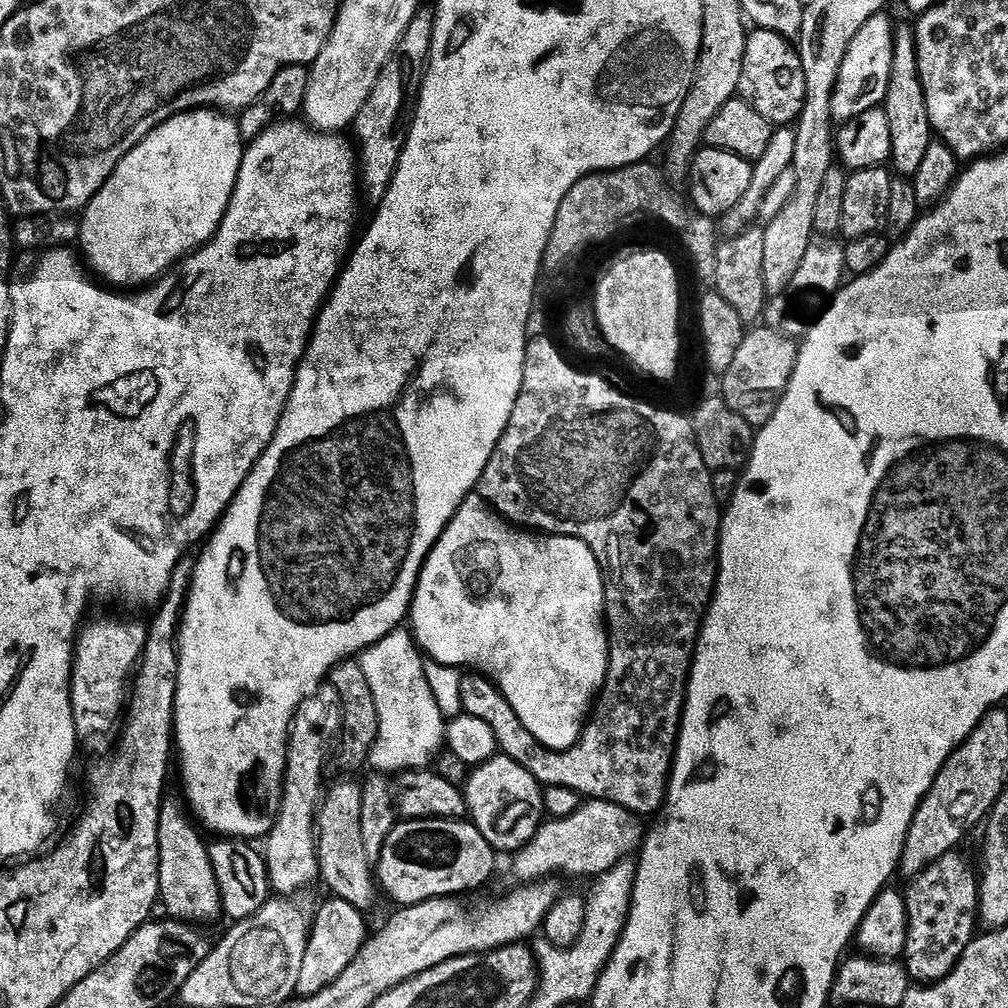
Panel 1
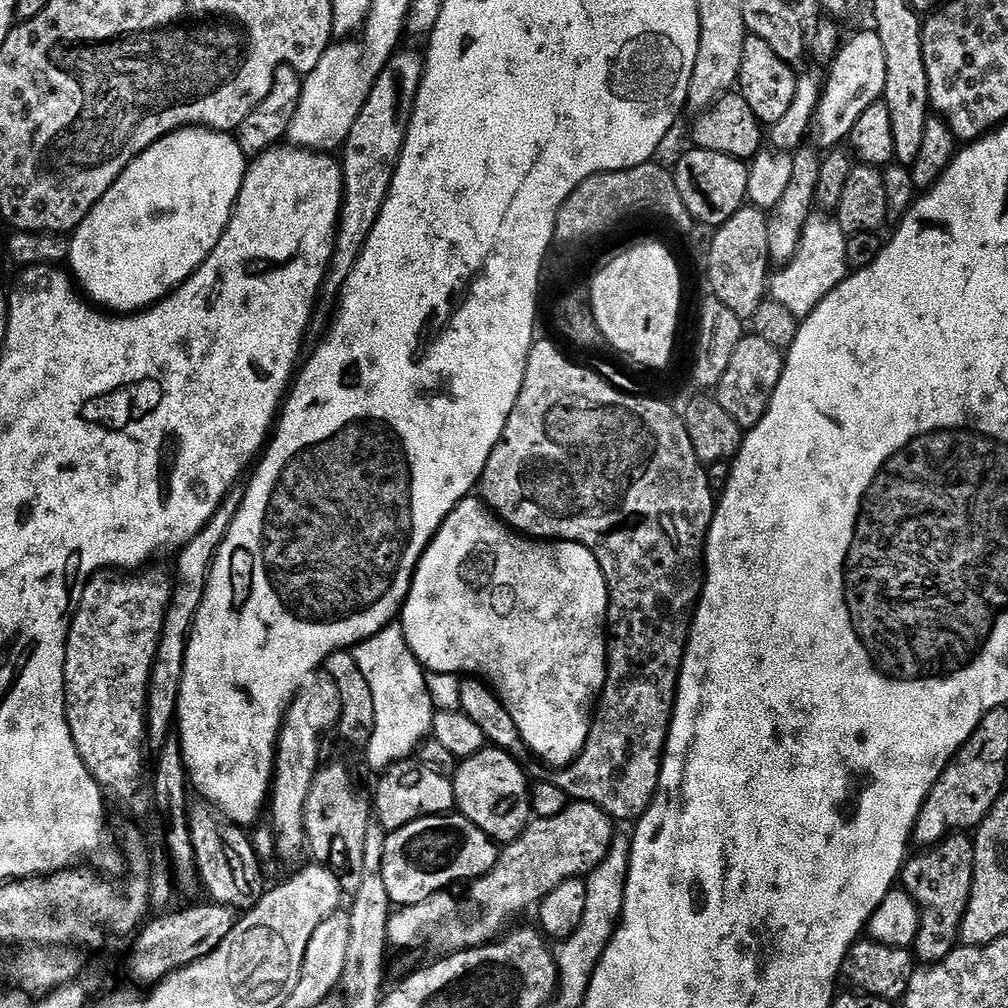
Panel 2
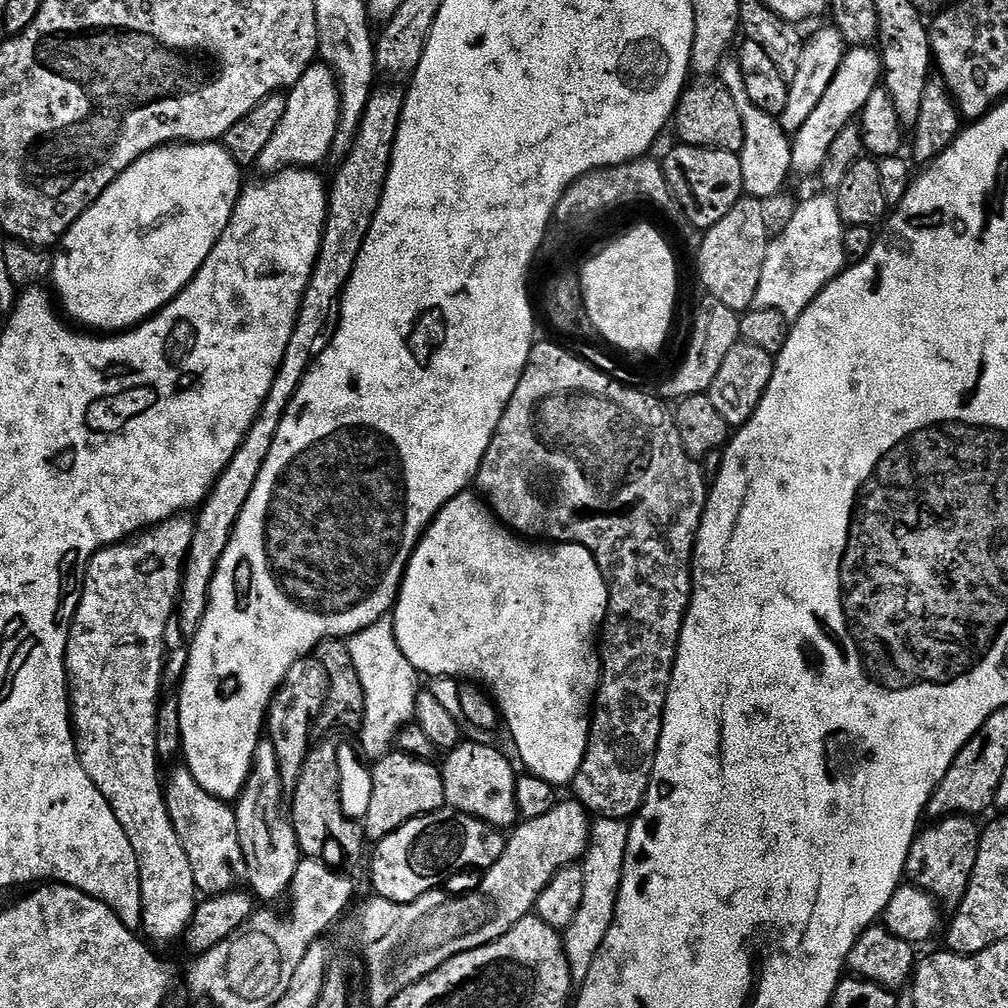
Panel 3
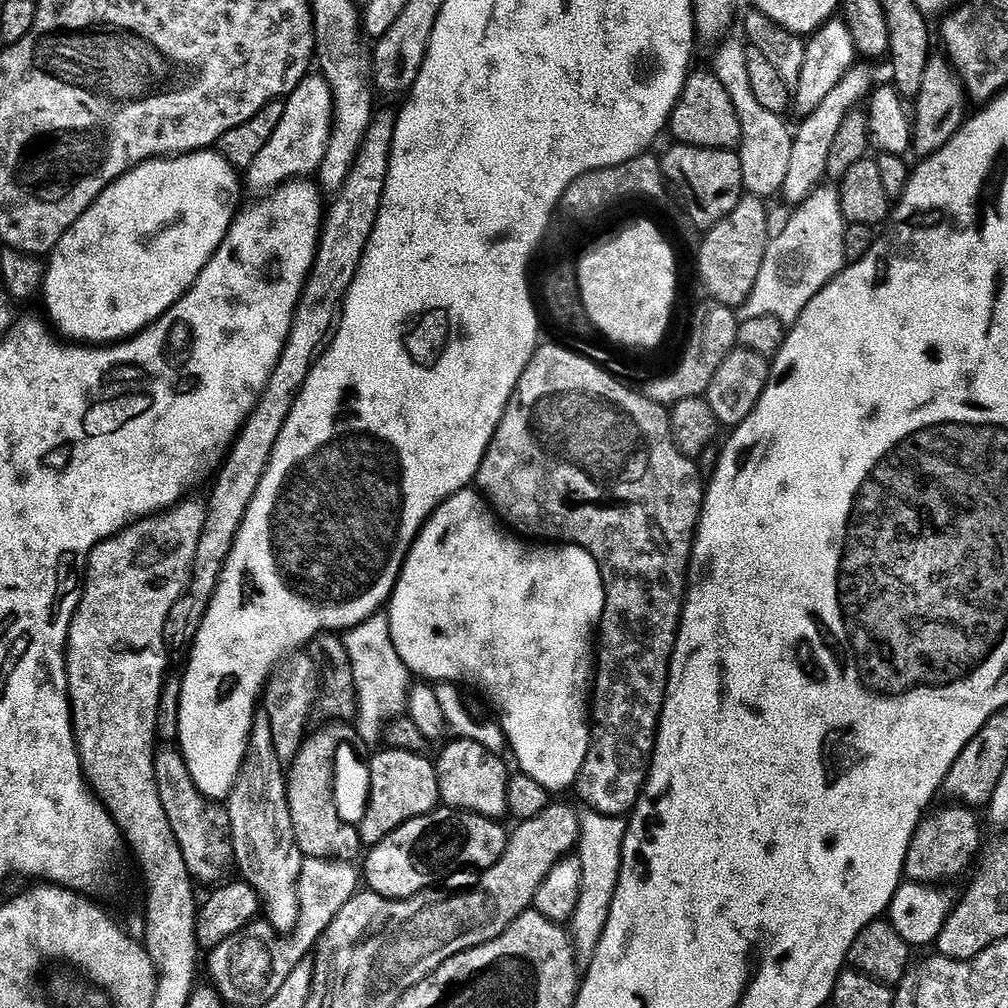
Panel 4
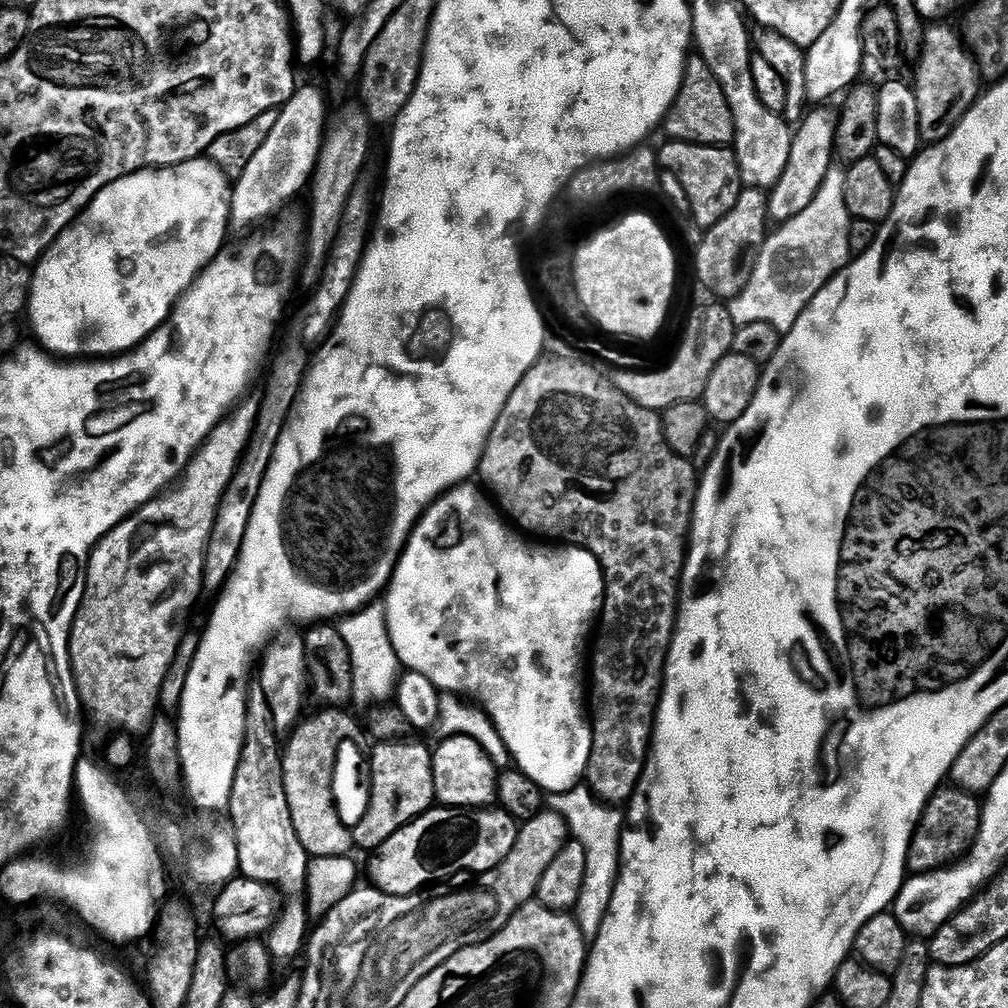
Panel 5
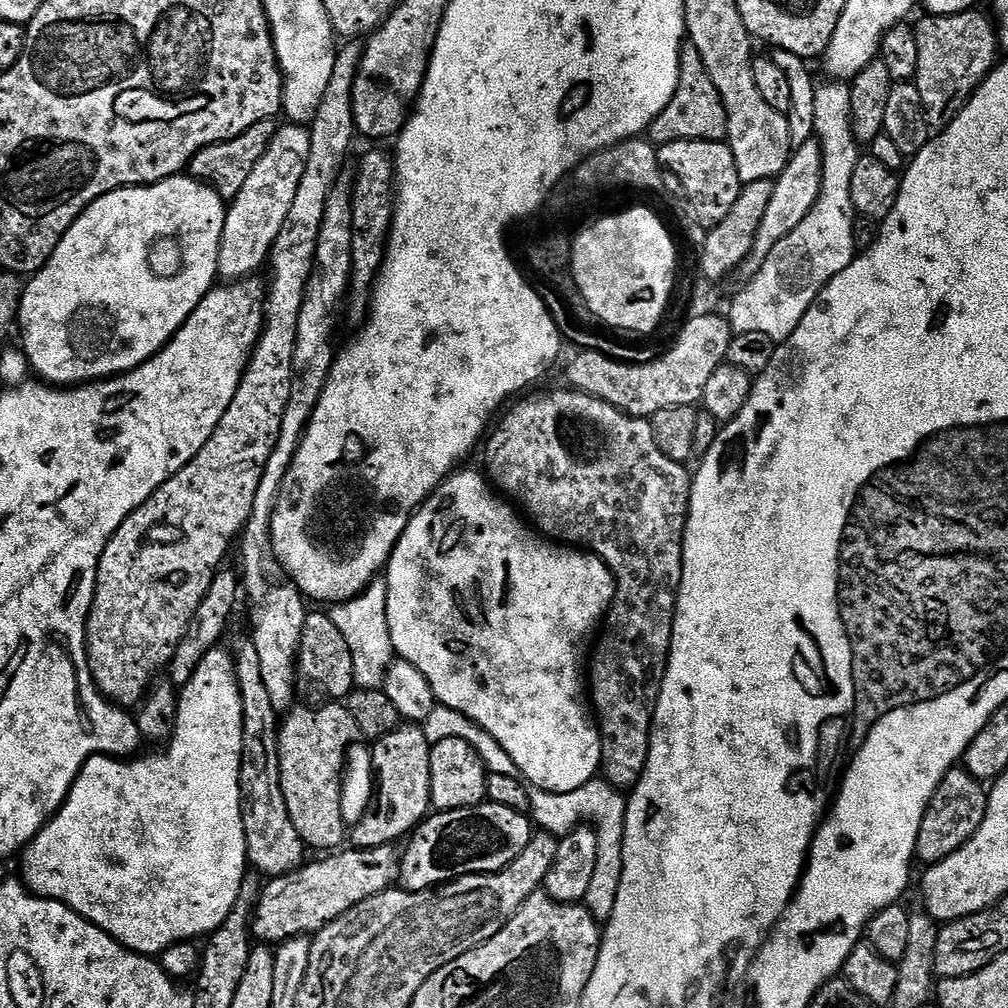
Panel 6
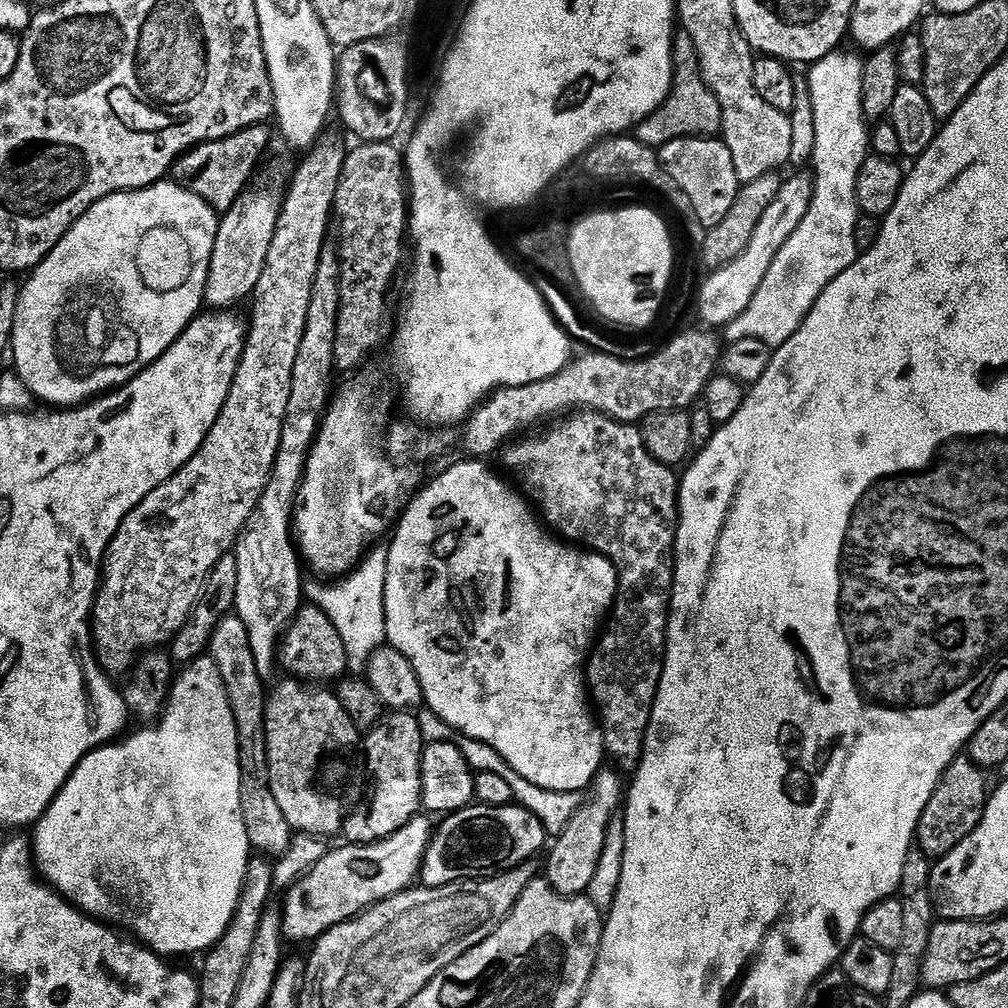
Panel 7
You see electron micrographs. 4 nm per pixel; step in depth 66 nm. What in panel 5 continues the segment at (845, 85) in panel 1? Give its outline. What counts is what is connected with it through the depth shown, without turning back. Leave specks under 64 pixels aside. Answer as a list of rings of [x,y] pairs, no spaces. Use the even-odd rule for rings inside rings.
[[[809,111],[800,121],[792,137],[790,158],[786,162],[786,170],[782,170],[782,178],[778,178],[776,187],[771,189],[768,198],[768,215],[773,221],[783,222],[802,214],[810,202],[818,194],[826,174],[834,166],[836,131],[834,120],[824,112]]]

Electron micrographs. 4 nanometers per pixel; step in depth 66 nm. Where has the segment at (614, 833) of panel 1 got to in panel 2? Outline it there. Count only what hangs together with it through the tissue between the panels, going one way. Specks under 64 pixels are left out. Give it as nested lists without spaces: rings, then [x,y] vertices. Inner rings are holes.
[[[579,802],[569,803],[568,807],[562,810],[562,814],[554,814],[554,818],[533,819],[528,829],[513,844],[503,845],[494,867],[481,877],[484,884],[480,884],[480,892],[476,892],[476,900],[472,900],[472,904],[484,904],[484,916],[472,916],[472,920],[460,920],[460,924],[448,924],[448,932],[440,936],[440,948],[449,948],[451,953],[454,953],[464,952],[468,948],[482,948],[493,943],[519,912],[526,911],[531,904],[532,907],[539,905],[544,896],[550,894],[550,890],[554,890],[554,886],[594,871],[612,845],[614,839],[612,827],[614,827],[612,817],[601,808]]]

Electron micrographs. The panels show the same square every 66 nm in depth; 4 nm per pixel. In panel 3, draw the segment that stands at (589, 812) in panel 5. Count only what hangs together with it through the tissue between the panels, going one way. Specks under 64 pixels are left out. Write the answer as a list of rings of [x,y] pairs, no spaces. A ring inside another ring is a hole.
[[[597,819],[590,828],[590,843],[582,857],[584,881],[582,882],[582,906],[574,922],[563,933],[564,952],[570,962],[573,981],[582,982],[590,974],[590,966],[616,917],[616,903],[622,886],[622,870],[626,858],[626,846],[630,838],[628,820]]]

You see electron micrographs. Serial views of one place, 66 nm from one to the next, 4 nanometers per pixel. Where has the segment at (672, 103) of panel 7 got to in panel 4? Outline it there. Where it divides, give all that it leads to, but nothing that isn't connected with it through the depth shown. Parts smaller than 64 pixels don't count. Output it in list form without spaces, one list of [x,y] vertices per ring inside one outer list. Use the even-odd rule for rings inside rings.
[[[689,71],[688,78],[684,81],[684,89],[681,90],[672,111],[671,139],[695,148],[739,149],[742,126],[738,122],[738,110],[734,110],[734,102],[730,102],[730,94],[726,94],[726,86],[718,82],[715,71],[707,71]]]

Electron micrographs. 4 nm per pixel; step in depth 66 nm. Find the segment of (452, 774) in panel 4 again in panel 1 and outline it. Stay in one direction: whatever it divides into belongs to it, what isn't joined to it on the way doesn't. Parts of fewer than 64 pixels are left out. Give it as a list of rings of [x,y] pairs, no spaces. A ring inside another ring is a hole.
[[[503,754],[493,756],[484,764],[475,765],[469,771],[462,791],[470,823],[500,854],[515,854],[525,848],[546,816],[542,786],[532,777],[530,770],[518,766],[514,758]]]

